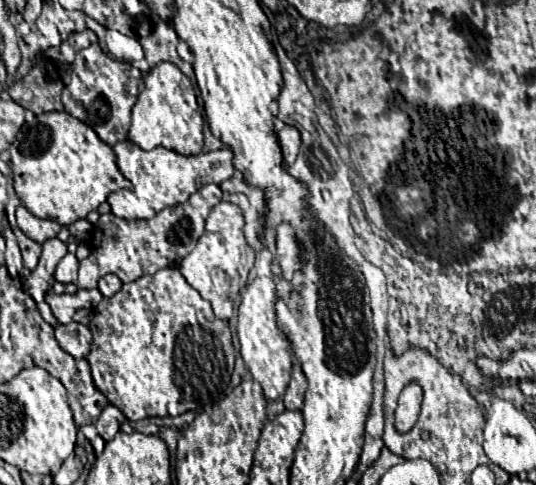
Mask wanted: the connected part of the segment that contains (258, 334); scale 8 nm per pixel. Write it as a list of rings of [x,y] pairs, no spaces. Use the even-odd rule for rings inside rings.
[[[257,277],[253,279],[239,305],[239,323],[237,323],[237,335],[241,343],[241,357],[253,377],[263,387],[265,399],[279,399],[283,397],[289,373],[291,373],[291,343],[287,335],[277,325],[277,313],[275,313],[277,293],[275,293],[275,281],[269,277]]]

